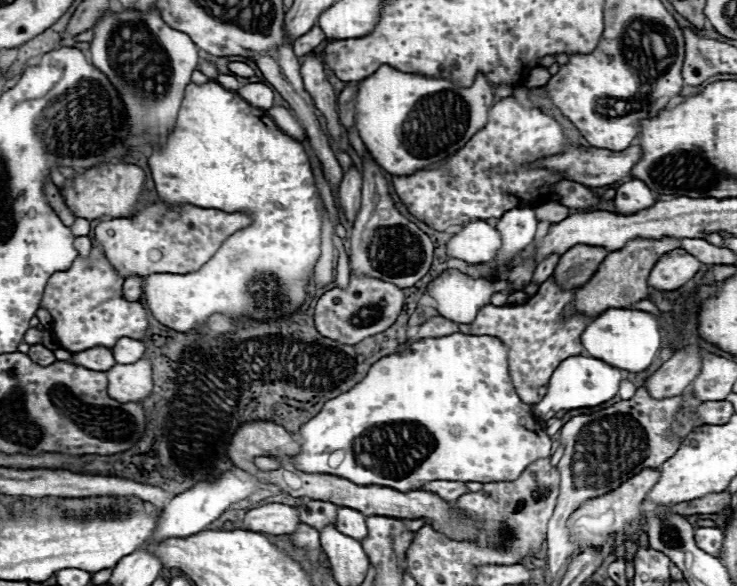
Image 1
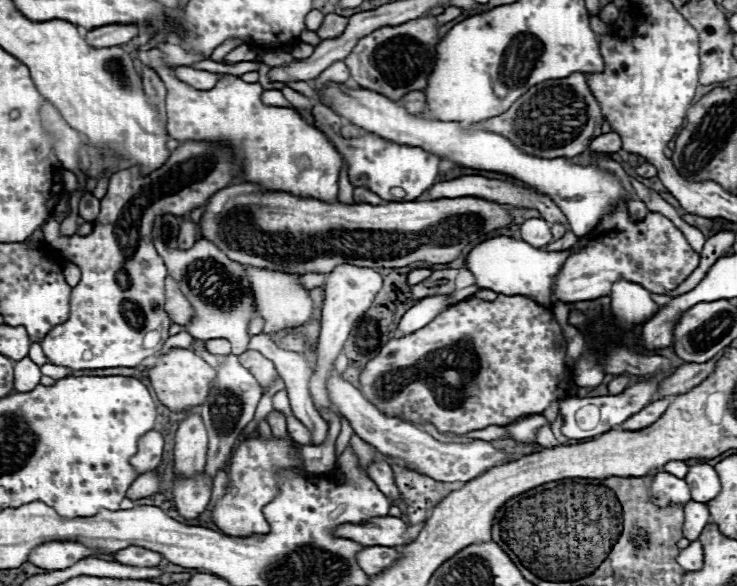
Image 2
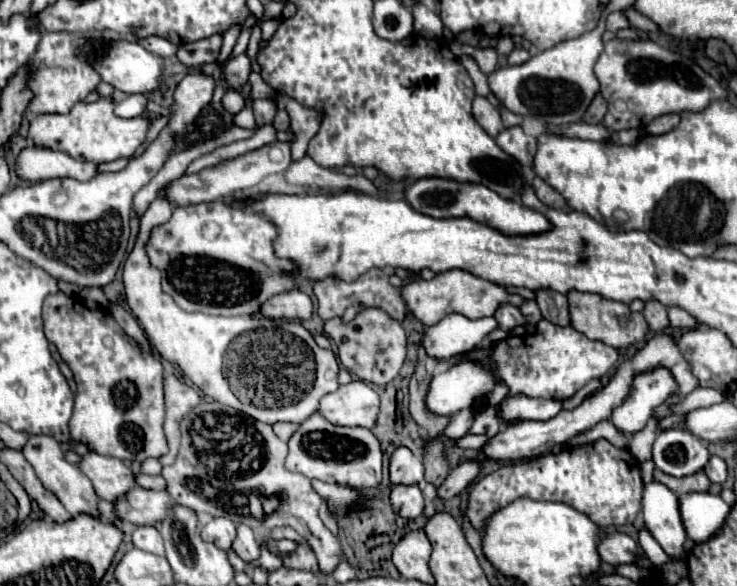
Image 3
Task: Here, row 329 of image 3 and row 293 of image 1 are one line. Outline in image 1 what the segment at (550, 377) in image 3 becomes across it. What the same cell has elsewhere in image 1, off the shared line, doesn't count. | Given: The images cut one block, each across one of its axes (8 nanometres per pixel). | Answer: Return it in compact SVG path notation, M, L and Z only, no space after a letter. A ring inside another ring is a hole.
M548 278L548 280L538 288L538 292L536 292L526 304L522 304L522 306L508 306L508 304L506 304L506 306L492 306L492 304L488 304L488 306L484 306L484 308L478 312L478 316L476 316L476 320L474 320L472 324L456 324L456 322L446 320L446 318L442 318L442 316L434 316L434 318L430 318L428 322L424 322L424 324L420 326L418 338L408 340L406 344L398 346L398 350L406 350L414 340L420 340L420 338L430 338L430 336L432 336L432 338L438 338L438 336L450 336L450 334L457 332L468 335L476 334L476 336L484 336L484 334L486 334L486 336L496 336L496 338L500 338L504 344L508 344L508 348L510 348L510 374L512 374L512 380L514 380L514 386L516 386L518 396L520 396L526 404L536 404L536 402L540 402L538 388L548 384L548 380L550 380L552 372L558 368L558 364L560 364L562 360L570 358L570 356L578 356L578 354L584 352L584 348L582 348L582 344L580 344L580 336L582 336L586 324L590 322L590 318L586 318L586 316L582 316L582 314L574 314L574 316L570 316L570 318L564 320L564 316L562 316L564 308L572 302L574 292L576 292L576 290L566 290L566 292L564 292L562 288L558 288L558 286L554 284L554 278Z

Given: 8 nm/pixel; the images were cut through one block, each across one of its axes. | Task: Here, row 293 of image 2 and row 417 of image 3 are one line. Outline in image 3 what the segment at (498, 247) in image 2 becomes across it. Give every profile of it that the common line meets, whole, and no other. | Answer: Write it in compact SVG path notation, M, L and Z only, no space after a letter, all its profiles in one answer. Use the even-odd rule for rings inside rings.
M526 394L506 396L496 404L496 416L508 424L524 420L550 420L562 410L562 402L554 398L530 398Z

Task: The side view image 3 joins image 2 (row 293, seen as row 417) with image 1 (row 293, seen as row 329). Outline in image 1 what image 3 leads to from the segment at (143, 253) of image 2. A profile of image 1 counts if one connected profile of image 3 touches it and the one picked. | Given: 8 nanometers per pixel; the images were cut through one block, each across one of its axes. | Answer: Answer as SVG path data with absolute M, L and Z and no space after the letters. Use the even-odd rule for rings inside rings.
M96 244L86 260L76 258L70 270L54 272L50 276L40 308L50 312L54 334L64 350L76 354L94 346L112 348L118 338L124 336L142 340L148 328L146 310L140 302L128 302L122 298L122 282L124 278L114 272L102 248Z

